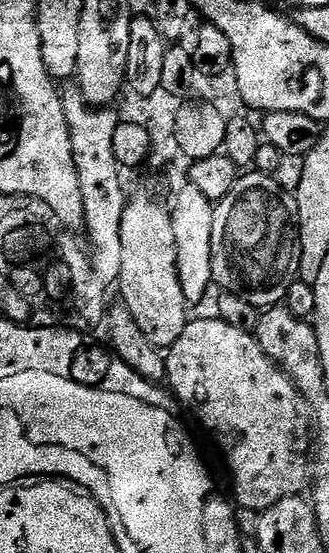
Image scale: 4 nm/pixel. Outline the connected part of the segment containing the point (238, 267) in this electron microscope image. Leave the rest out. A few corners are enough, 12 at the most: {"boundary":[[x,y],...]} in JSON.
{"boundary":[[247,171],[215,205],[211,276],[257,307],[299,276],[299,208]]}

